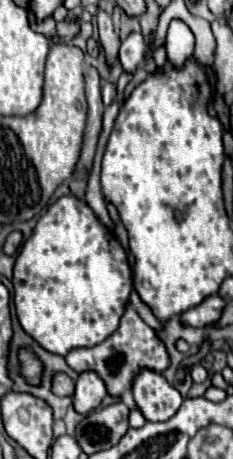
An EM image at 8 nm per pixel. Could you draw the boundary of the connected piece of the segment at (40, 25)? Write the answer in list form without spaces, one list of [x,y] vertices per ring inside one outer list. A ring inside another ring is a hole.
[[[29,16],[29,24],[33,30],[45,34],[45,36],[53,36],[55,34],[55,20],[53,16],[47,16],[47,20],[35,20],[35,16]]]

